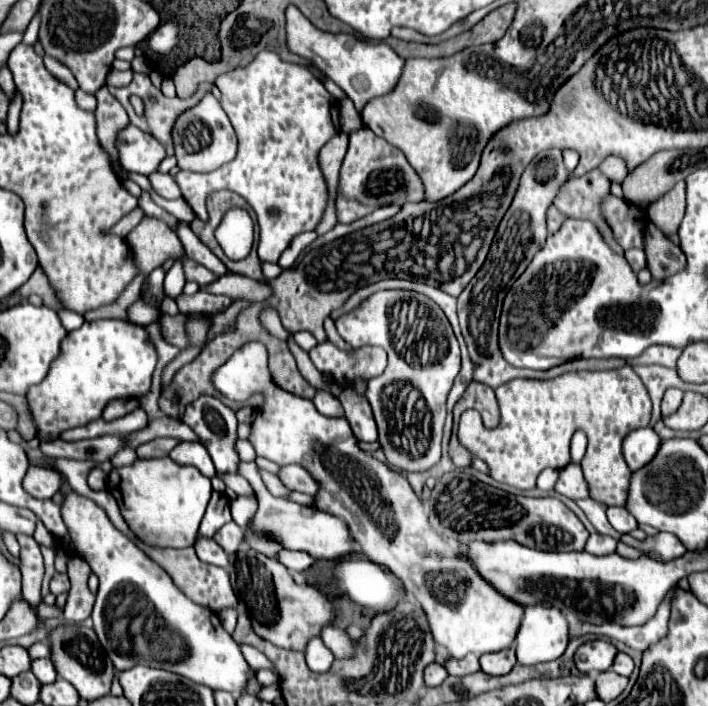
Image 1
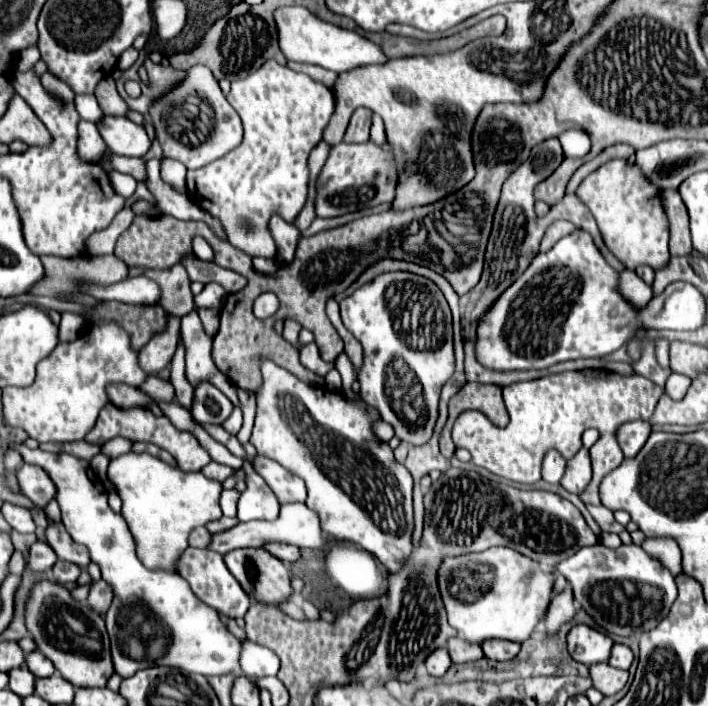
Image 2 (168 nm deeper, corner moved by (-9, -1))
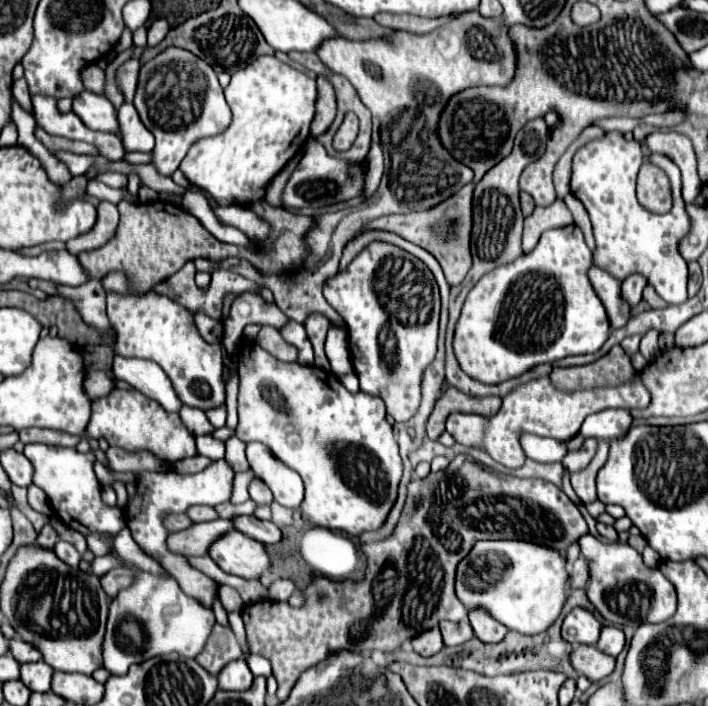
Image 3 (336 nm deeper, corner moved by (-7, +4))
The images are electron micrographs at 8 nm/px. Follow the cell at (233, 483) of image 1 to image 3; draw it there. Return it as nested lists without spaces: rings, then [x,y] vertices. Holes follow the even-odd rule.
[[[196,455],[192,459],[182,459],[178,463],[174,463],[174,471],[182,471],[182,473],[200,473],[202,469],[206,469],[206,465],[210,465],[212,461],[208,457],[202,457],[202,455]]]

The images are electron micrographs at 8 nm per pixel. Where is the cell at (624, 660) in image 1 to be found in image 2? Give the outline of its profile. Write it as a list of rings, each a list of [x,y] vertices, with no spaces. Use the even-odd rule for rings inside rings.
[[[614,644],[612,646],[612,654],[610,654],[610,660],[608,660],[610,666],[620,668],[620,670],[628,670],[632,660],[634,660],[634,654],[628,646],[624,646],[624,644]]]

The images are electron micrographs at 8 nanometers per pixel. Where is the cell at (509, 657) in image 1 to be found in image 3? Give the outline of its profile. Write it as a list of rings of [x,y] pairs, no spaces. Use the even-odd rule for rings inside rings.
[[[476,609],[474,613],[470,613],[470,625],[474,629],[474,635],[482,641],[482,643],[500,643],[504,641],[508,629],[494,621],[492,617],[486,617],[486,613],[482,613],[482,609]]]

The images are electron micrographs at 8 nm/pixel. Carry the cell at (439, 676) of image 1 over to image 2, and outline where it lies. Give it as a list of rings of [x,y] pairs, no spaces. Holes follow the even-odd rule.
[[[440,648],[440,650],[434,650],[428,658],[426,658],[426,668],[432,676],[442,676],[448,668],[450,668],[450,656],[448,656],[448,650],[446,648]]]

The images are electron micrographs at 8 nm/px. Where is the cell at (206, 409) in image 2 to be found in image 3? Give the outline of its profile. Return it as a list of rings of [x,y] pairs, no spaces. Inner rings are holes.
[[[108,293],[108,319],[114,329],[118,329],[114,353],[120,357],[156,361],[170,377],[184,405],[206,411],[224,403],[222,347],[210,345],[200,337],[188,309],[170,301],[170,297],[158,297],[156,293],[148,293],[146,297],[110,297]]]

